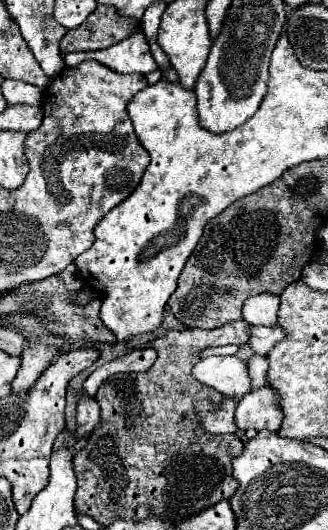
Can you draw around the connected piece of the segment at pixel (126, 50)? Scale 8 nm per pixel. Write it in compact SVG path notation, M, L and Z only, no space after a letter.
M133 29L133 33L115 43L111 49L95 51L95 53L67 53L63 55L67 67L79 67L83 61L99 61L117 73L151 73L157 65L149 49L149 41L141 29Z

